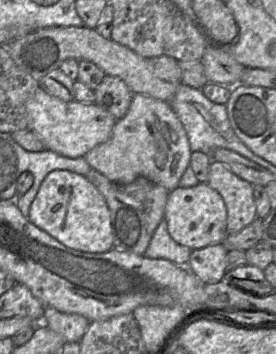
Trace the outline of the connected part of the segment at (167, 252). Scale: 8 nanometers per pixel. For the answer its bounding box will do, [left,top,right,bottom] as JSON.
[144,219,192,266]

